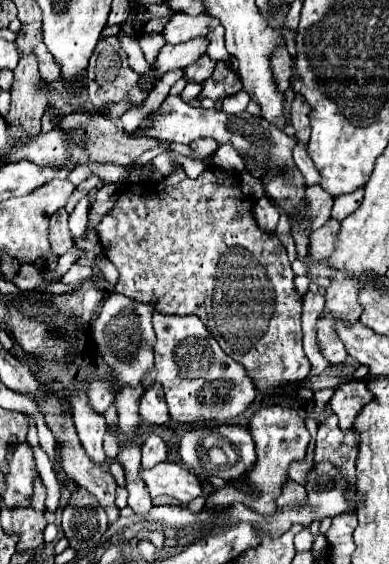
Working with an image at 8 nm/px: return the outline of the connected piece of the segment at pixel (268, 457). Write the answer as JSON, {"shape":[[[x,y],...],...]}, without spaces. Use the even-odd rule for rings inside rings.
{"shape":[[[262,406],[252,422],[250,422],[250,434],[254,436],[254,442],[256,442],[256,454],[258,454],[258,460],[254,464],[254,468],[248,472],[246,476],[246,482],[254,488],[260,490],[260,496],[258,498],[246,498],[246,494],[234,486],[226,486],[226,488],[218,488],[208,500],[216,506],[228,506],[230,502],[234,500],[242,500],[244,504],[250,504],[252,508],[256,508],[258,514],[264,514],[264,516],[272,516],[276,508],[276,496],[280,496],[280,488],[282,484],[286,482],[286,474],[288,474],[288,466],[292,460],[302,460],[304,454],[306,454],[306,448],[308,448],[308,442],[310,442],[310,432],[306,430],[304,426],[304,420],[300,418],[300,414],[294,410],[294,408],[288,408],[288,406]]]}

